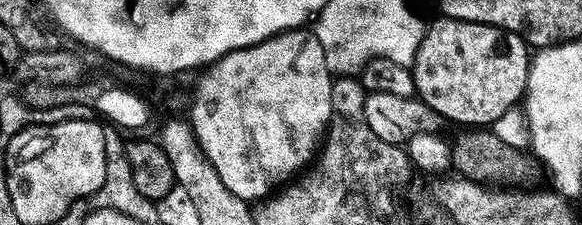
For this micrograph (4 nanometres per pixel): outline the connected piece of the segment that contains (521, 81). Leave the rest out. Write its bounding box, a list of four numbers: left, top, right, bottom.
[410,17,529,127]

